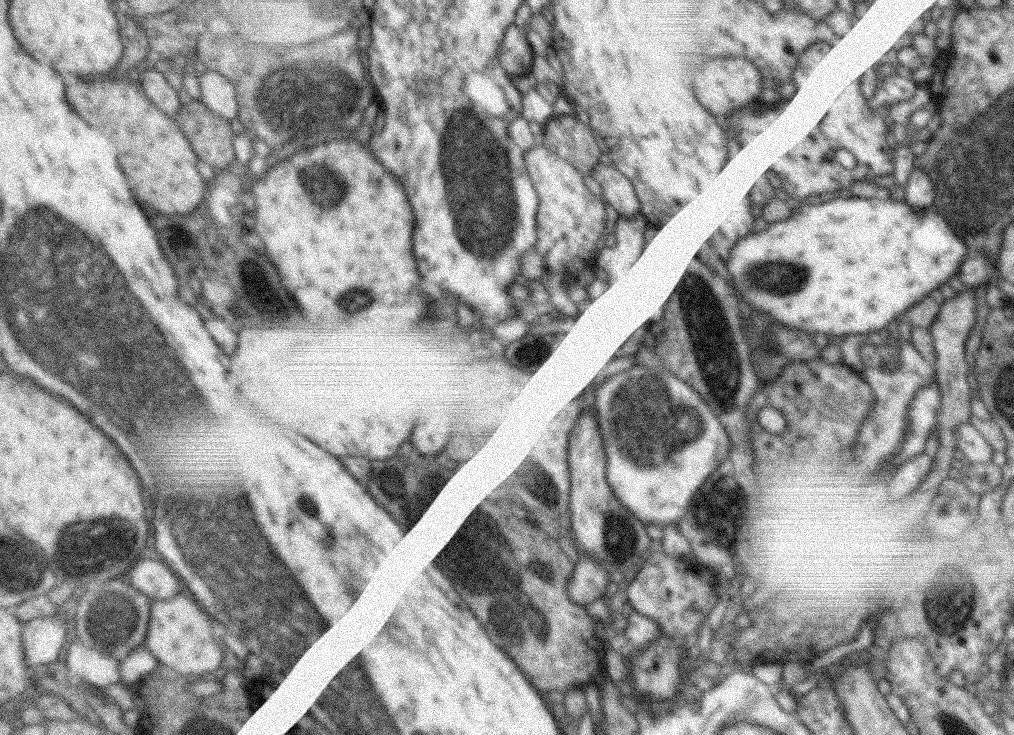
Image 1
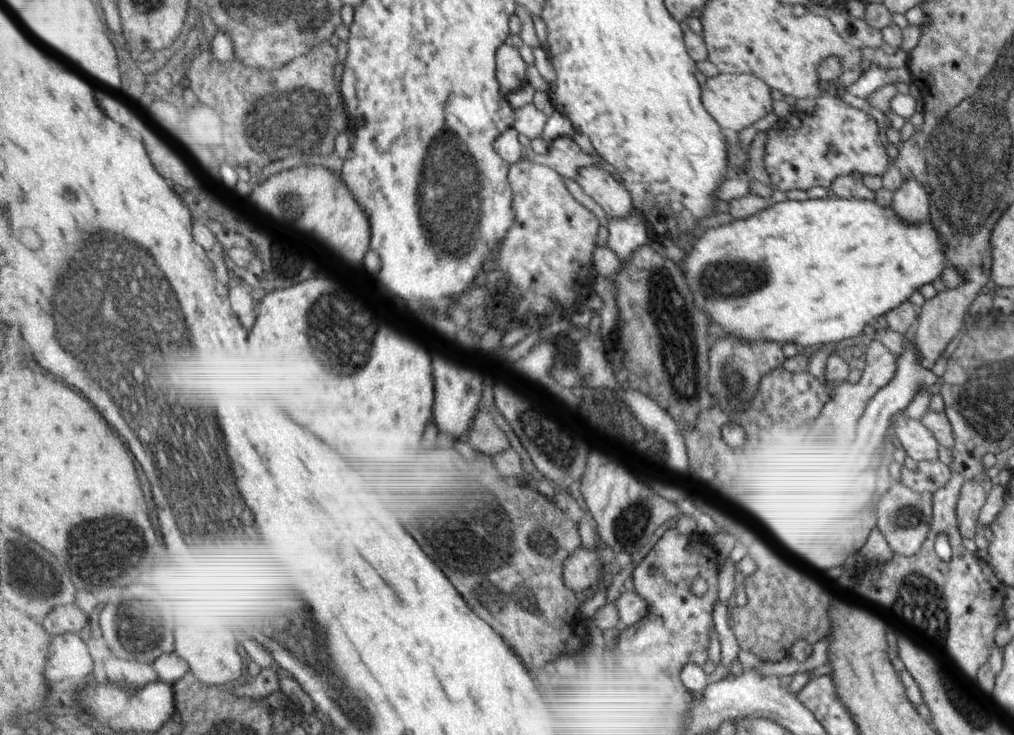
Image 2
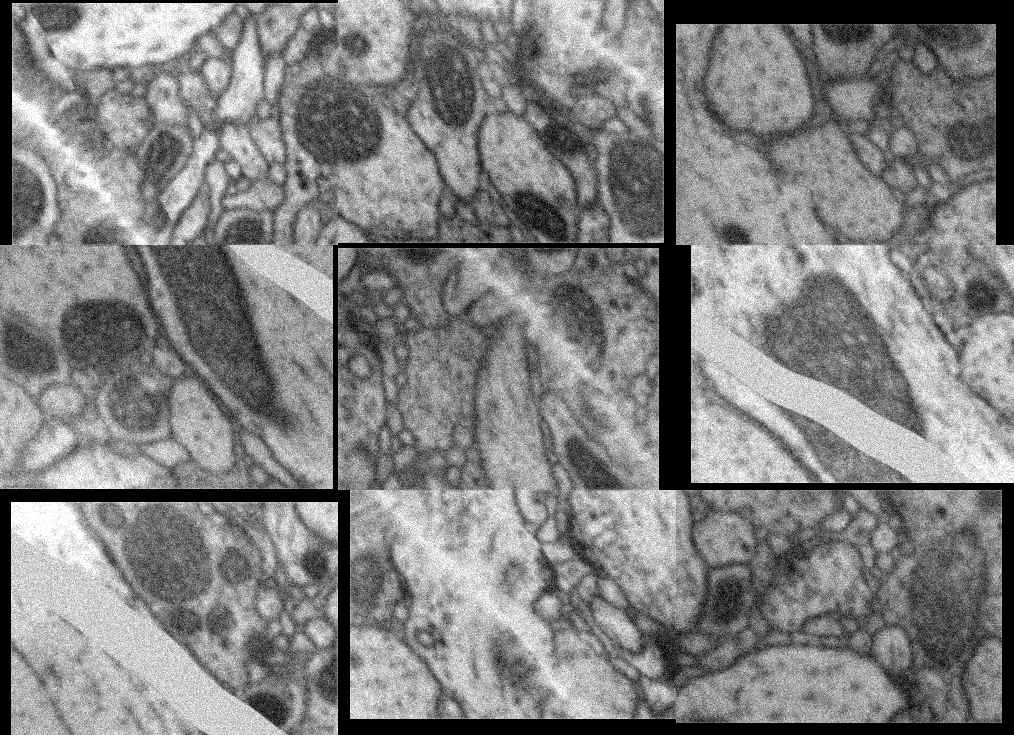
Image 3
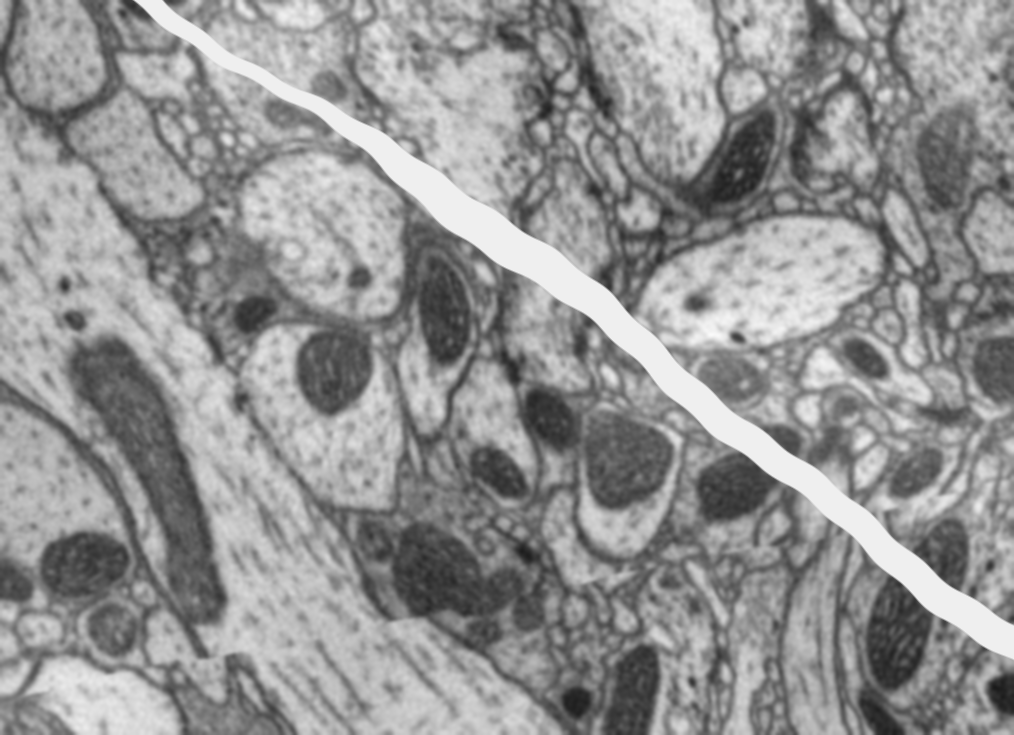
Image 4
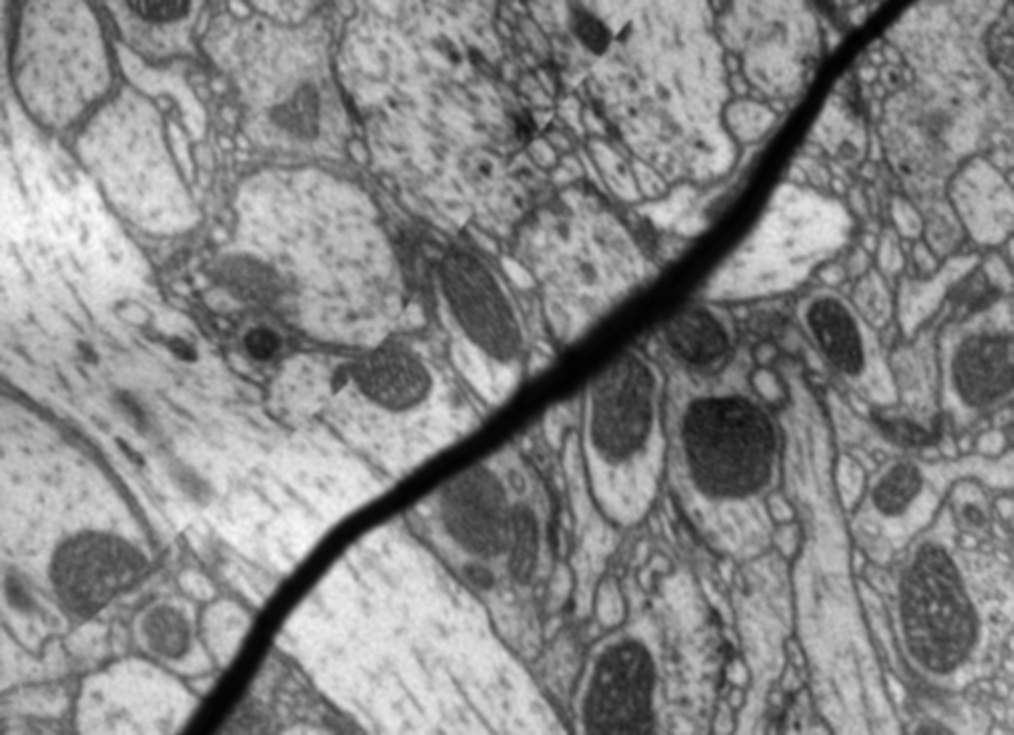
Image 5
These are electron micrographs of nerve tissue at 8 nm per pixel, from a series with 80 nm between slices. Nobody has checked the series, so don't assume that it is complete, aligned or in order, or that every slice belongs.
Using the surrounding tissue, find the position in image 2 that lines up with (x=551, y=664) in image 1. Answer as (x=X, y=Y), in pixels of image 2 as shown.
(x=541, y=640)

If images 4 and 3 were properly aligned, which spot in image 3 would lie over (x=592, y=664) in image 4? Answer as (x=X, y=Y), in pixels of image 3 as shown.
(x=278, y=672)

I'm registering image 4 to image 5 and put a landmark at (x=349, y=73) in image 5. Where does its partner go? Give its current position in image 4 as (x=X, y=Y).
(x=371, y=70)

